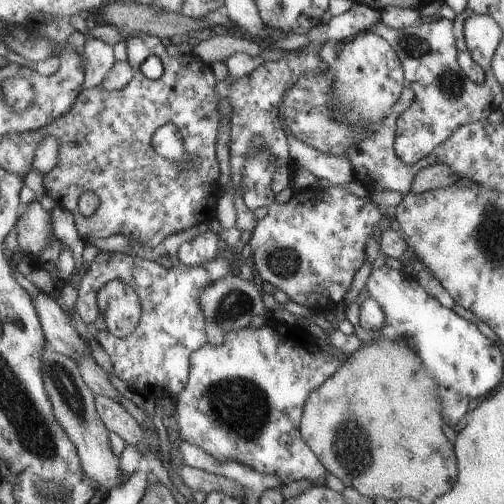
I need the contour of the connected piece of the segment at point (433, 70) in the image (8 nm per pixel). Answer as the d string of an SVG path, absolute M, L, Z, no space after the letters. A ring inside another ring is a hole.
M441 18L432 23L417 22L417 24L405 28L392 29L379 20L370 26L368 31L385 39L395 51L397 58L400 60L403 82L405 82L405 86L408 89L415 92L413 102L396 120L393 148L403 164L410 165L416 160L425 157L437 144L449 138L449 135L459 125L486 119L493 110L499 109L503 90L499 86L497 79L495 77L487 78L485 82L474 83L467 78L467 75L457 64L457 49L455 48L455 37L452 33L452 21ZM421 68L429 72L429 76L431 76L429 82L425 82L425 80L421 82L421 74L415 74Z

